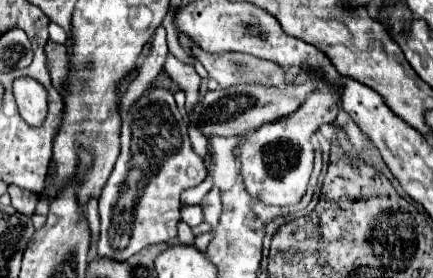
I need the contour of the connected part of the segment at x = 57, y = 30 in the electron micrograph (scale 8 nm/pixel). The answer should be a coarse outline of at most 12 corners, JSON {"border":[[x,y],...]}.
{"border":[[50,22],[48,31],[51,41],[63,45],[67,43],[65,31]]}

